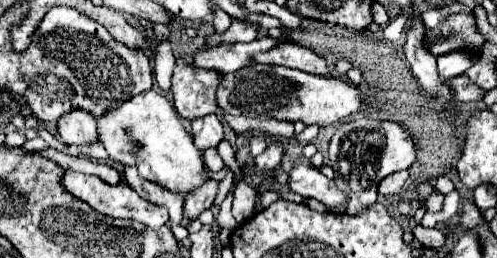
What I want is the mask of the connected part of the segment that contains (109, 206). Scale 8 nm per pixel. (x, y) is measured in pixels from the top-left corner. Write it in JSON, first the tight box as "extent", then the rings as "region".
{"extent":[61,169,169,229],"region":[[[63,169],[63,177],[61,177],[61,185],[67,193],[71,193],[73,197],[89,203],[95,211],[103,213],[103,215],[109,215],[109,217],[119,217],[119,219],[133,219],[133,221],[139,221],[143,223],[145,227],[151,227],[151,229],[159,229],[161,225],[165,225],[169,221],[169,215],[167,215],[167,209],[163,207],[157,207],[157,205],[151,205],[147,203],[145,199],[141,199],[125,181],[117,183],[117,185],[109,185],[105,183],[101,177],[97,175],[85,175],[85,173],[79,173],[79,171],[73,171],[73,169]]]}

